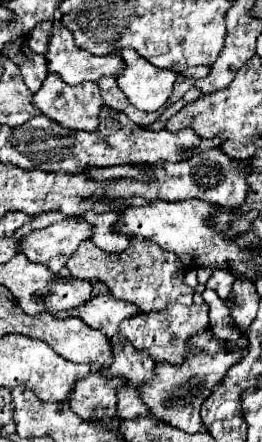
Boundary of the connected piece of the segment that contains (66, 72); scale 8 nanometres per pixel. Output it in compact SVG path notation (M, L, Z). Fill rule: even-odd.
M55 20L47 50L47 70L63 78L63 82L77 86L83 82L97 82L103 76L117 76L123 72L123 60L117 54L91 56L91 52L75 46L69 28Z

